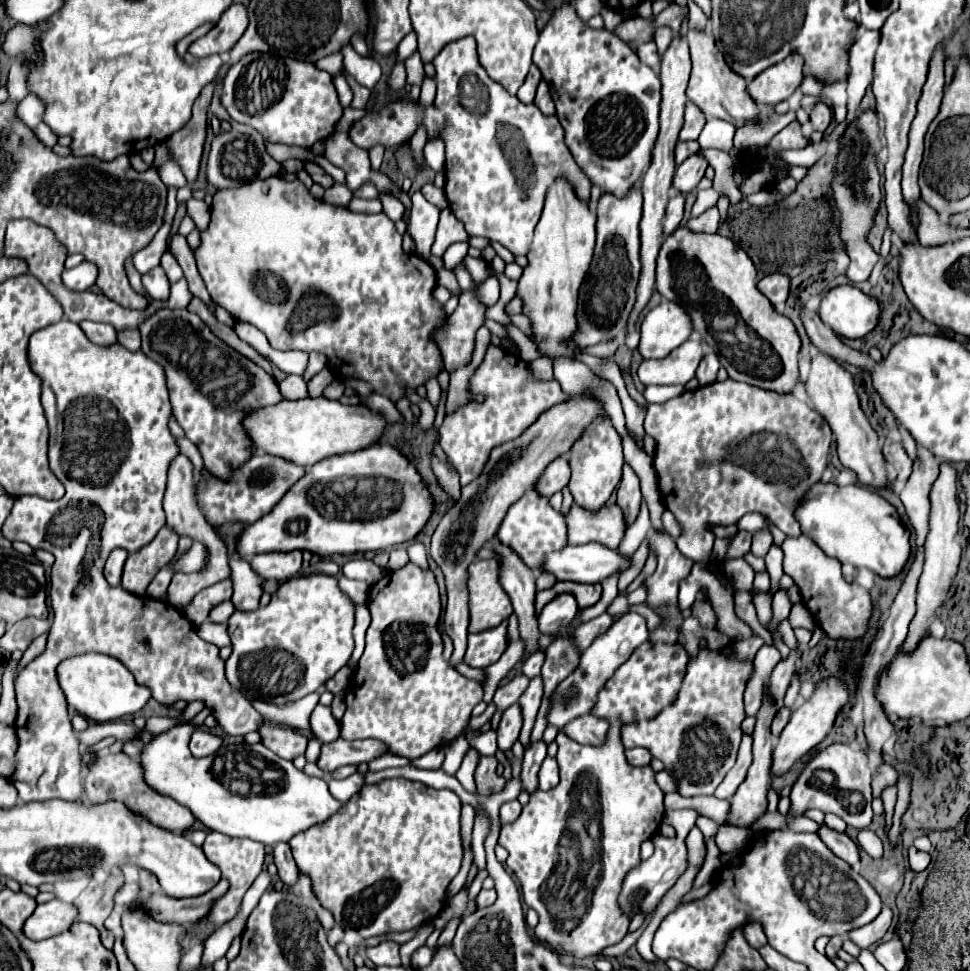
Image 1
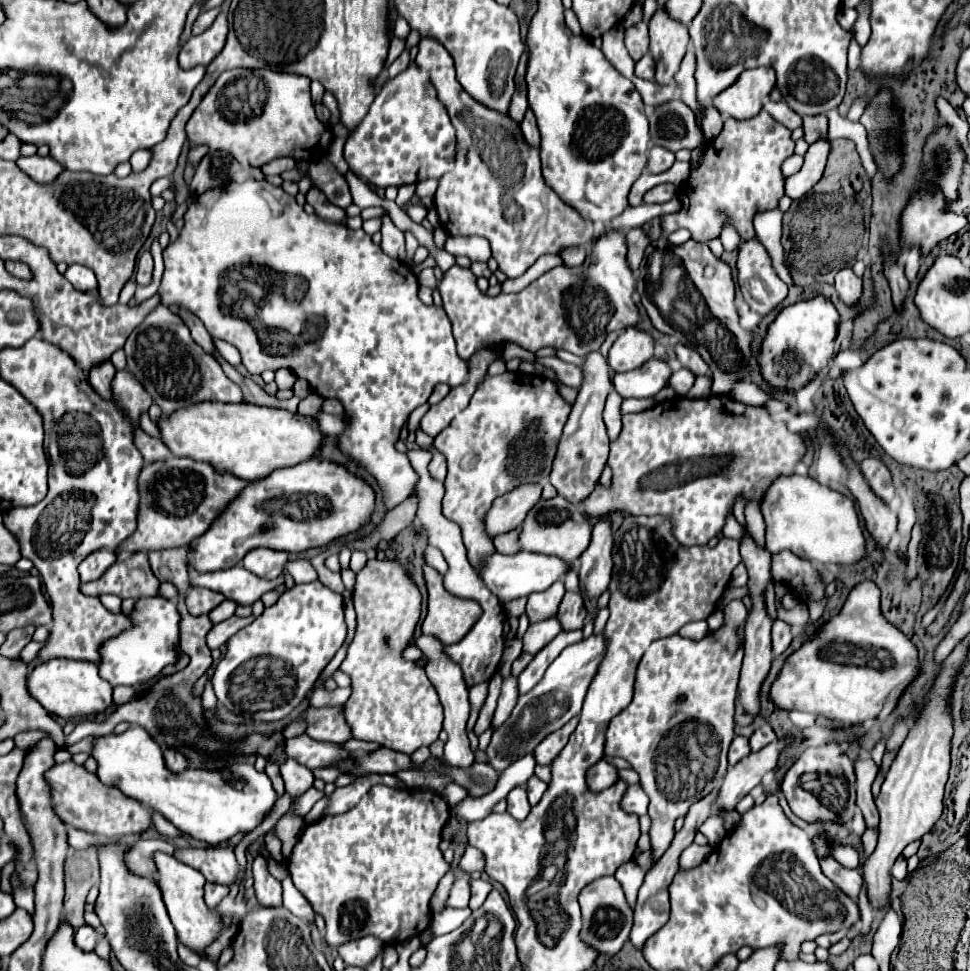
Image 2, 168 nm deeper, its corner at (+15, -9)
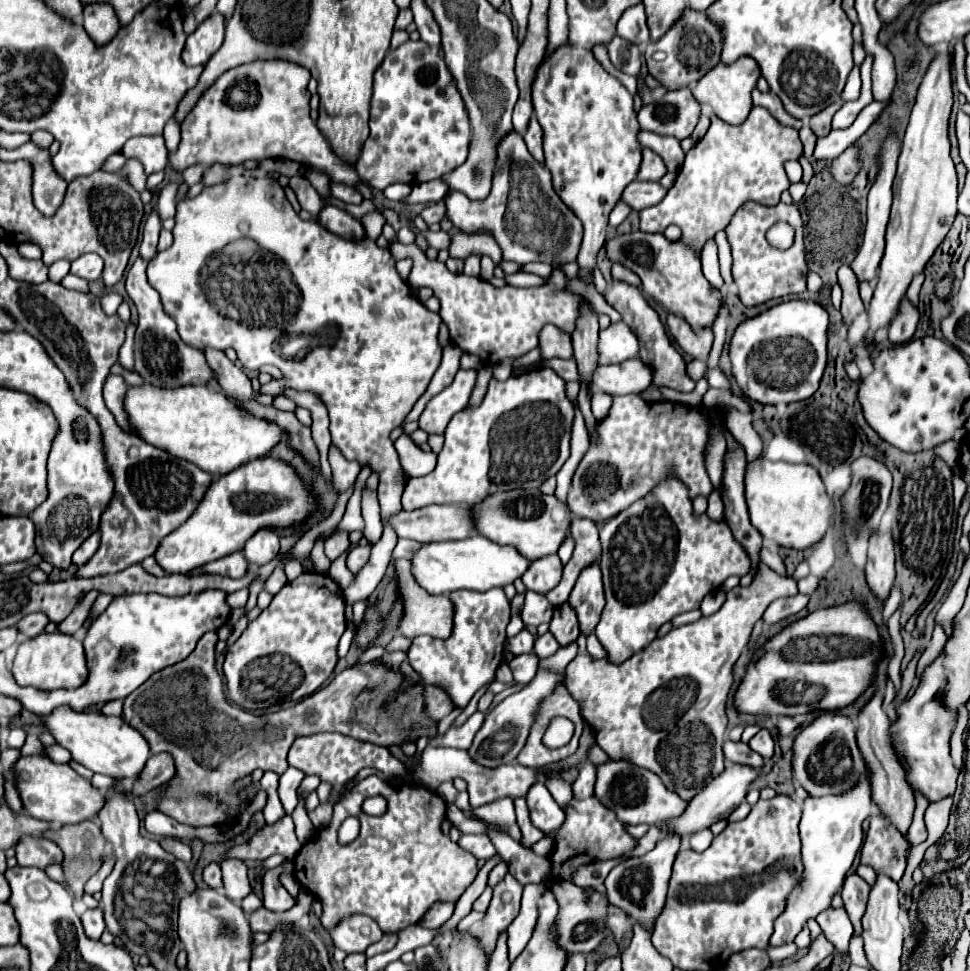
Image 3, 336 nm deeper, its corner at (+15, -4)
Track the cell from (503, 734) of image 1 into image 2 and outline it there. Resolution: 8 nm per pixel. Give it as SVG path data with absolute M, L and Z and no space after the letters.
M509 677L507 681L503 681L503 687L501 687L501 695L499 695L499 703L497 703L497 709L495 709L495 715L493 715L493 731L499 729L507 719L509 719L509 713L513 711L515 703L517 703L517 679L515 677Z

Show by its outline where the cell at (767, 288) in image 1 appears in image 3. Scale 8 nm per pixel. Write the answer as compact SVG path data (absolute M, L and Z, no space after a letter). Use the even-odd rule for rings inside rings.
M745 202L725 228L727 242L733 254L733 278L739 288L739 298L745 306L757 306L773 298L783 298L791 294L801 294L807 290L807 258L805 258L805 242L803 242L803 222L799 208L795 204L777 206L761 206L757 202ZM785 220L797 230L797 242L789 250L777 250L769 246L765 240L765 232L777 222Z

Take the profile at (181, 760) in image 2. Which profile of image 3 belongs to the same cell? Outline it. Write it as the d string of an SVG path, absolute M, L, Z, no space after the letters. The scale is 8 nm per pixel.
M155 754L147 760L145 768L141 770L131 794L133 796L143 796L155 788L159 788L161 784L169 782L169 778L173 776L175 766L173 766L173 758L169 754Z

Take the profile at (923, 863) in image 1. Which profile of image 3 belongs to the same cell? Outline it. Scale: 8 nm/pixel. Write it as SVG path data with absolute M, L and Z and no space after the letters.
M873 810L871 826L861 848L861 864L867 864L877 874L881 872L893 882L899 882L907 866L907 848L909 844L903 840L897 828L893 828L889 820L883 820L883 816Z

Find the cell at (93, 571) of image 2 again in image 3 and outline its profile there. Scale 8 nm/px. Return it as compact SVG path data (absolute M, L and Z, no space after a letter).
M93 532L85 544L81 544L75 554L73 554L73 564L75 566L81 566L85 564L85 560L89 560L89 556L93 556L93 552L97 552L97 544L99 544L99 532Z

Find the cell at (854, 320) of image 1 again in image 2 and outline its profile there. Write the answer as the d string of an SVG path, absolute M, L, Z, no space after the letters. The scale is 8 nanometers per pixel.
M817 295L809 301L799 301L795 305L785 307L777 321L769 325L767 337L761 349L761 375L773 389L787 389L797 393L807 385L819 371L823 371L835 351L835 337L839 331L839 311L835 305Z

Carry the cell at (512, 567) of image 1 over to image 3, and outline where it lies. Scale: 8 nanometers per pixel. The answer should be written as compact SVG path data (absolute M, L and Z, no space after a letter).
M537 368L529 374L521 374L505 382L491 380L481 406L473 410L461 410L449 422L445 430L445 446L439 452L437 468L423 478L411 478L407 482L403 492L403 508L423 508L425 504L447 502L475 504L493 492L513 488L539 488L549 478L549 474L555 474L569 458L573 418L575 406L565 394L565 380L559 378L551 368Z

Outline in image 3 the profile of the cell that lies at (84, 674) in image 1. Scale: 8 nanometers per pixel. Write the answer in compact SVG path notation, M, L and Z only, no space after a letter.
M43 632L37 638L25 640L19 644L13 668L11 668L19 686L33 686L41 690L57 690L57 688L77 688L87 680L87 664L83 654L81 640L69 634L47 634Z

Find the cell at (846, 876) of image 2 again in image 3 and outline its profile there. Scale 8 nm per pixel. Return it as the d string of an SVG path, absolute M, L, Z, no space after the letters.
M851 874L845 878L845 884L843 884L843 906L849 914L849 920L855 928L853 936L861 936L863 928L861 928L861 918L865 914L865 908L867 908L867 898L869 898L869 884L865 884L865 880L861 880L857 874Z

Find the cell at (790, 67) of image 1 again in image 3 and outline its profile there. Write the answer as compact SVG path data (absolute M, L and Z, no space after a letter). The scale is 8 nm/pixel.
M741 56L733 64L723 64L719 62L713 70L709 70L695 86L693 86L693 96L699 100L701 106L709 106L723 122L727 124L741 124L749 110L751 110L751 90L757 84L757 78L761 76L757 62L751 56Z

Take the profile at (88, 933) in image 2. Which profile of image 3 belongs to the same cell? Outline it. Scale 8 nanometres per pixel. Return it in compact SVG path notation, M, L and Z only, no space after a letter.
M91 908L87 910L83 916L81 916L81 922L83 922L83 928L85 928L85 934L91 938L91 940L99 940L103 930L105 930L105 920L103 920L103 910L101 908Z

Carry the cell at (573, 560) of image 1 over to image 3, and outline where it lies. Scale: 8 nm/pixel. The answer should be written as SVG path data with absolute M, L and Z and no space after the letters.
M469 536L465 540L429 542L423 544L411 558L411 574L415 582L429 594L451 594L455 590L479 590L485 592L493 586L513 584L515 578L525 574L529 560L525 560L515 548L493 544L483 536Z

